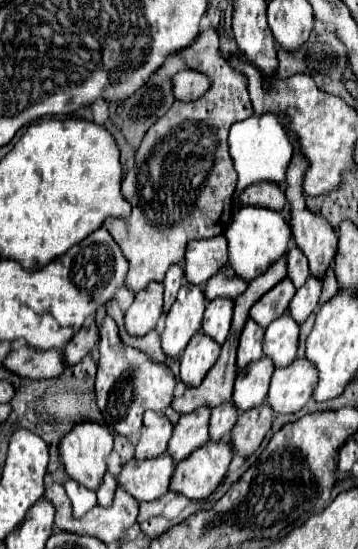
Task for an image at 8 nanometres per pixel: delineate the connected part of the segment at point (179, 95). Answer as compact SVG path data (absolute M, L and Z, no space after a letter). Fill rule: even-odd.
M183 70L173 76L173 94L177 100L195 100L203 96L211 86L211 78L197 70Z

